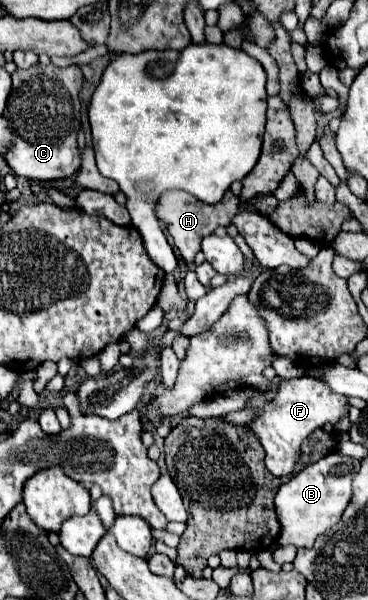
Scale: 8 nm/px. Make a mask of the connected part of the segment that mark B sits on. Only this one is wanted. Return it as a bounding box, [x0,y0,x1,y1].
[274,452,352,548]

